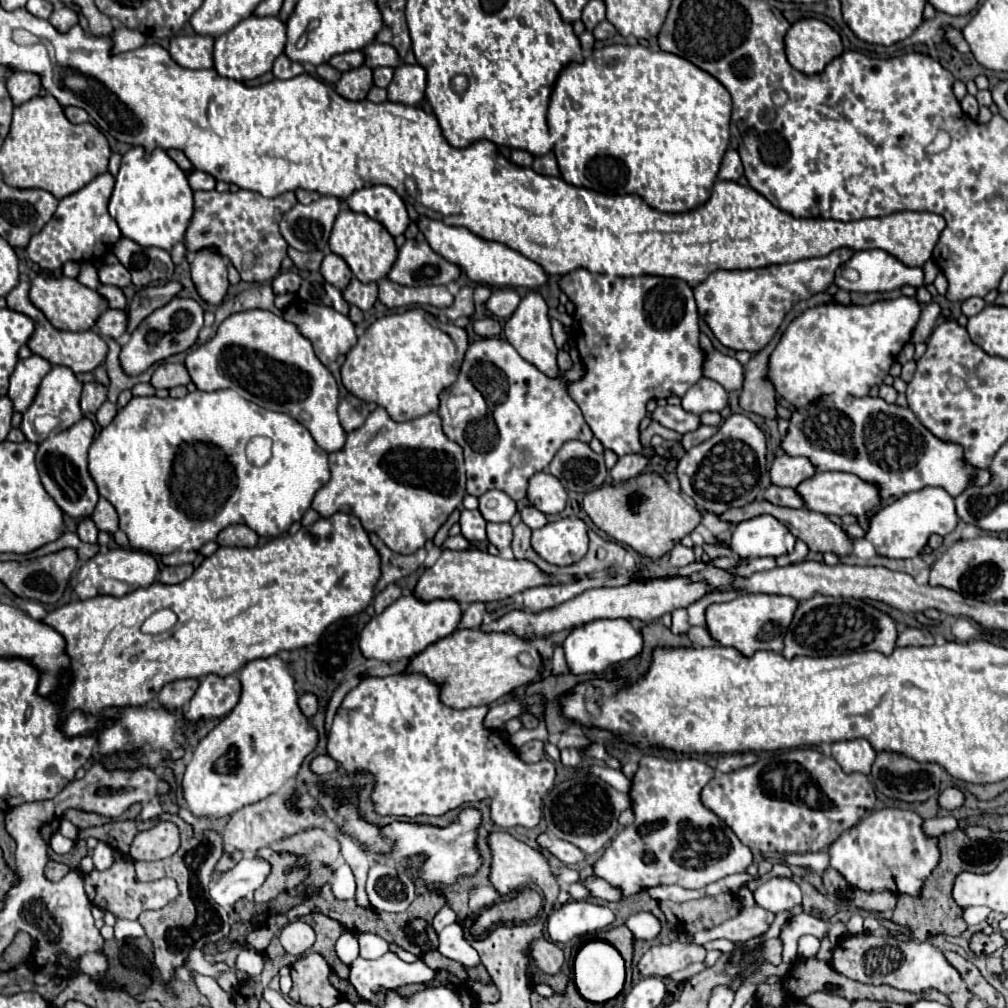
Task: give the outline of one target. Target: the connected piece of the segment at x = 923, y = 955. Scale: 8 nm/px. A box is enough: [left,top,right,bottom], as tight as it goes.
[831,933,963,995]

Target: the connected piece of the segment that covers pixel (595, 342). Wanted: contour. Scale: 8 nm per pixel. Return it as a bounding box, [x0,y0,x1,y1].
[559,269,705,457]

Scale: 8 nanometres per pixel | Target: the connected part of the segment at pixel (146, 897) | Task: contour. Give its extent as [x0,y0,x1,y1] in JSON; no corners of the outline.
[85,859,179,919]

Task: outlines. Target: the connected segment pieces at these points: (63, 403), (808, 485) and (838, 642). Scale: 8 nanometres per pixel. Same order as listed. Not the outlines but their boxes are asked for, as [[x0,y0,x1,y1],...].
[[21,365,81,443],[795,473,879,515],[783,595,895,659]]

